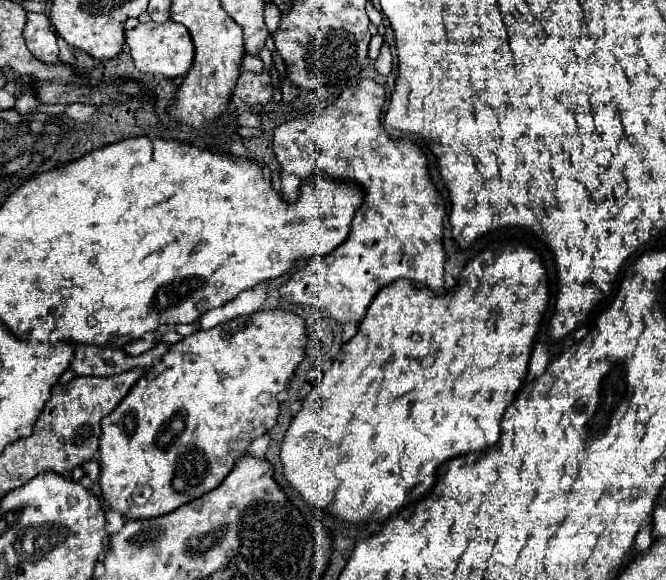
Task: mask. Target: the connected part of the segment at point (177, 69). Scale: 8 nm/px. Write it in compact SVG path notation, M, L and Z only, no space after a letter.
M168 20L164 24L156 24L156 22L138 24L134 30L126 32L126 44L130 46L134 66L140 72L160 74L170 80L188 74L188 70L192 68L192 62L194 62L194 44L192 44L188 28L184 24L178 24L172 20Z

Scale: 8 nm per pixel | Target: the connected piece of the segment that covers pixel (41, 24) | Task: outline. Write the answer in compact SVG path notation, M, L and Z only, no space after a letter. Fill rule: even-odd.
M28 12L28 22L24 28L24 40L28 50L44 62L56 62L58 60L58 44L56 36L50 28L46 14L34 14Z

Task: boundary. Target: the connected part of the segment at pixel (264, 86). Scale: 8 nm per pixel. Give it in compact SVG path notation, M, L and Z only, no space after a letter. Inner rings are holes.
M242 70L234 88L234 96L238 96L244 104L266 104L272 98L272 94L272 80L266 72L252 74Z

